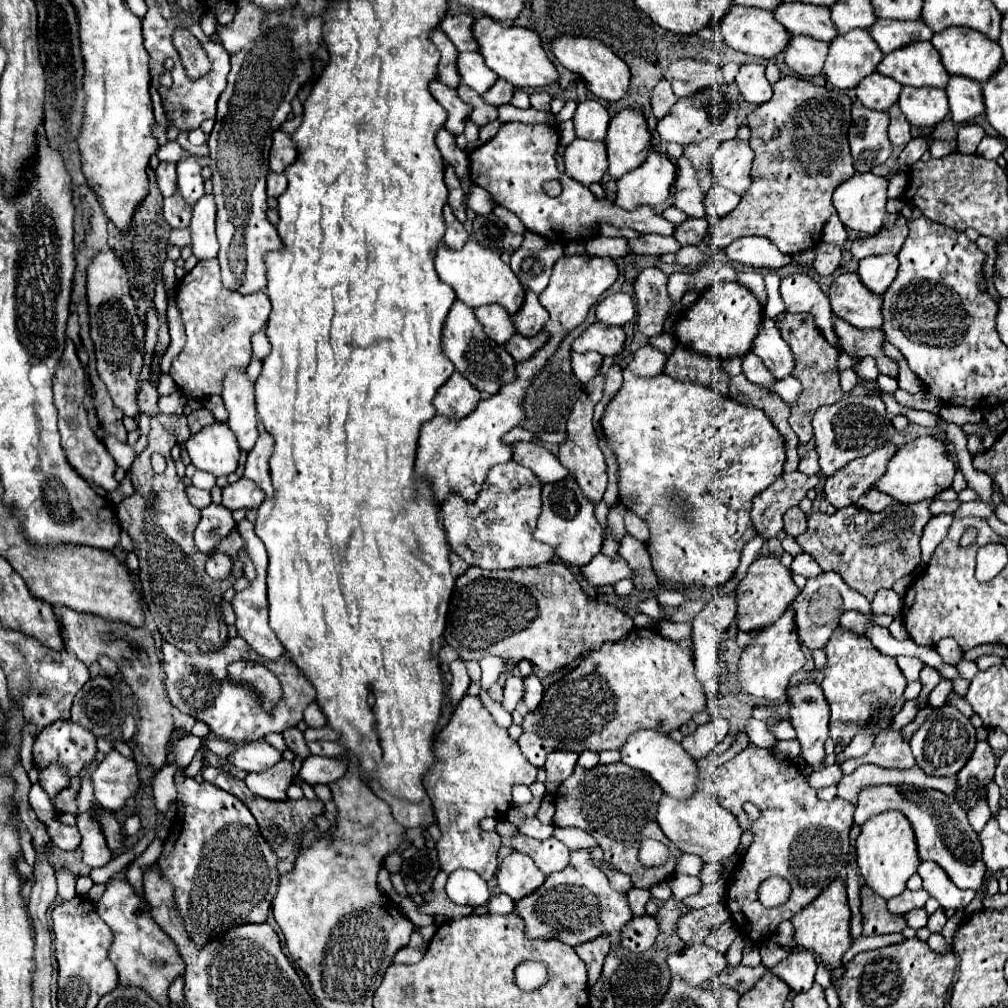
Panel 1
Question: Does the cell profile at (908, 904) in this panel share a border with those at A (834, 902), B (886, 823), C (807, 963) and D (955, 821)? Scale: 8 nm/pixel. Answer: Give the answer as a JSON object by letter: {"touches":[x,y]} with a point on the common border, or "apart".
{"A":"apart","B":{"touches":[897,895]},"C":"apart","D":"apart"}

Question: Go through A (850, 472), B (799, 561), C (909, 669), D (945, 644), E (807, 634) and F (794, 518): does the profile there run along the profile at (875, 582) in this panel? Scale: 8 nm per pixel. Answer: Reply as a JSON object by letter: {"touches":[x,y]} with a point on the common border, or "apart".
{"A":{"touches":[845,506]},"B":{"touches":[814,559]},"C":"apart","D":"apart","E":{"touches":[848,584]},"F":{"touches":[805,529]}}

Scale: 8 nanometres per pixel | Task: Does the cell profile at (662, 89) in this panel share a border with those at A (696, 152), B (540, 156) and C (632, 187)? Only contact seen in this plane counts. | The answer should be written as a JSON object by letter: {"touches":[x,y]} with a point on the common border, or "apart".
{"A":"apart","B":"apart","C":"apart"}

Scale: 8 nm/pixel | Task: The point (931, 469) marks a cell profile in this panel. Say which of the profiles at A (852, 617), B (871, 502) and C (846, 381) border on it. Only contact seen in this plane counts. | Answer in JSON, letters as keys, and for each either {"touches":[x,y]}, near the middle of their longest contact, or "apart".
{"A":"apart","B":{"touches":[884,493]},"C":"apart"}

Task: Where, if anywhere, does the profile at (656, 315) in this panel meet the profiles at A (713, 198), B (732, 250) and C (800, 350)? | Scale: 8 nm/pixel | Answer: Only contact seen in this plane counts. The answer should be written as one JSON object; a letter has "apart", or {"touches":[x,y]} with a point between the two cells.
{"A":"apart","B":"apart","C":"apart"}

